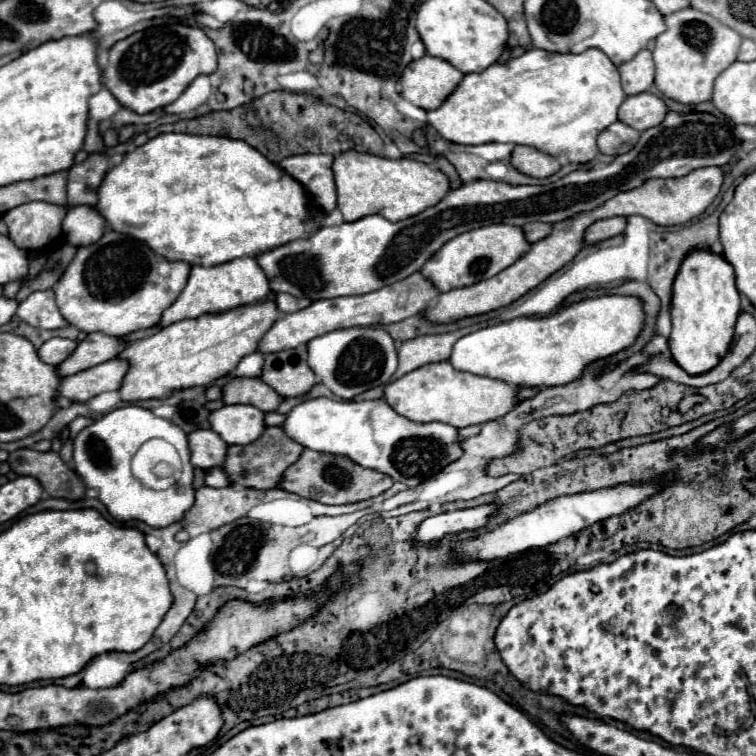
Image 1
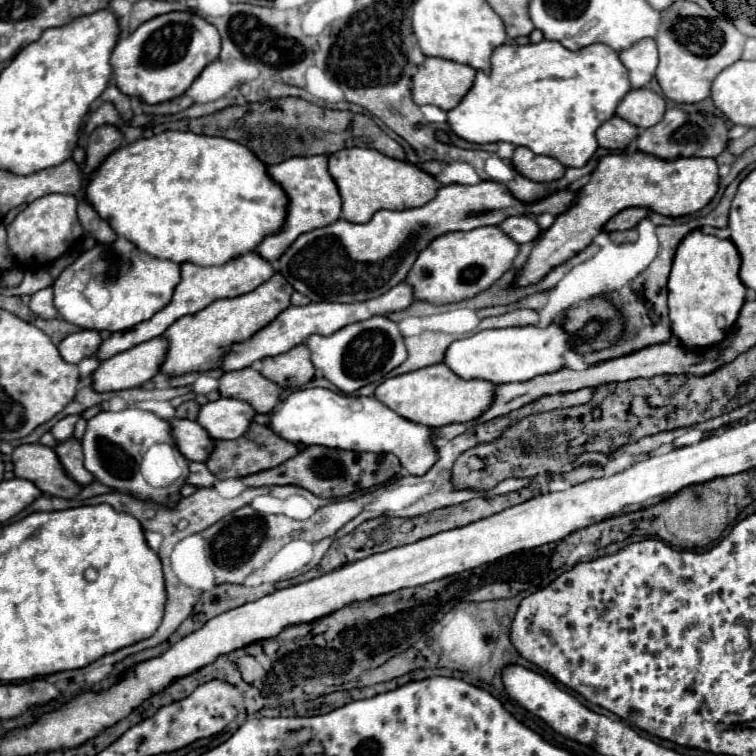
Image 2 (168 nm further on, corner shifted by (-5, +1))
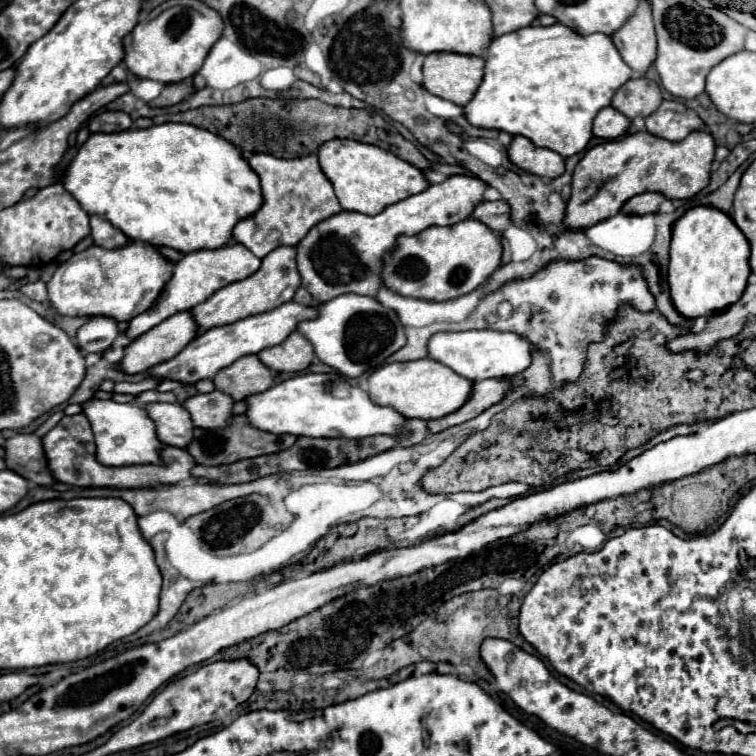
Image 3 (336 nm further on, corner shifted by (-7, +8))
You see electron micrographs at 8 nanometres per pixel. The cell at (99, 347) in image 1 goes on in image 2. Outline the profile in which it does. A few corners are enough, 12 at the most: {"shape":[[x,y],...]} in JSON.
{"shape":[[256,252],[222,266],[180,264],[170,304],[114,332],[96,358],[108,360],[162,336],[214,300],[242,296],[274,274]]}

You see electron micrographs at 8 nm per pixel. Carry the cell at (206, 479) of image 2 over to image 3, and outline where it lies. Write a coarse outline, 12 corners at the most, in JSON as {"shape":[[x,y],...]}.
{"shape":[[84,413],[42,437],[52,475],[78,487],[160,487],[192,477],[186,449],[164,465],[104,467]]}

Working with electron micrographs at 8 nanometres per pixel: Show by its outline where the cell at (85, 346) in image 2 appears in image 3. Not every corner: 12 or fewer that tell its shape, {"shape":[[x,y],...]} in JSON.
{"shape":[[92,317],[76,333],[82,351],[106,351],[120,335],[110,317]]}

